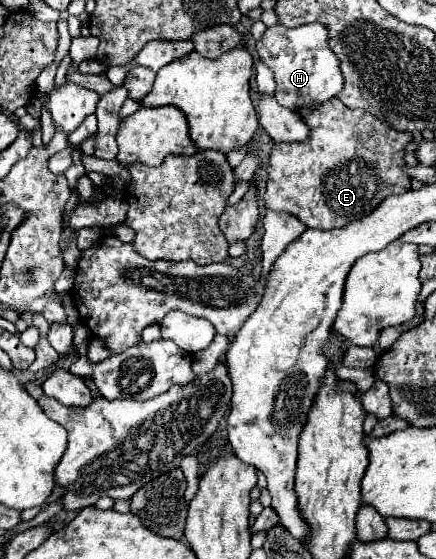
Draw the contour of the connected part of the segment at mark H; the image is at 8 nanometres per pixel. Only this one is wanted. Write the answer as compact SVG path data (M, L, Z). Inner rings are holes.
M320 23L302 25L296 29L274 25L256 43L256 51L276 79L276 101L286 109L316 109L322 103L338 97L344 87L340 59L330 47L328 29Z

